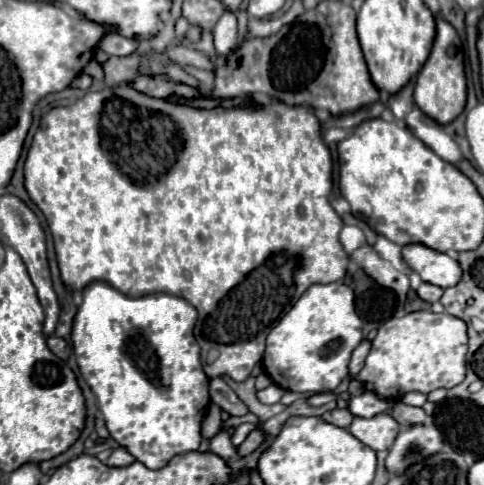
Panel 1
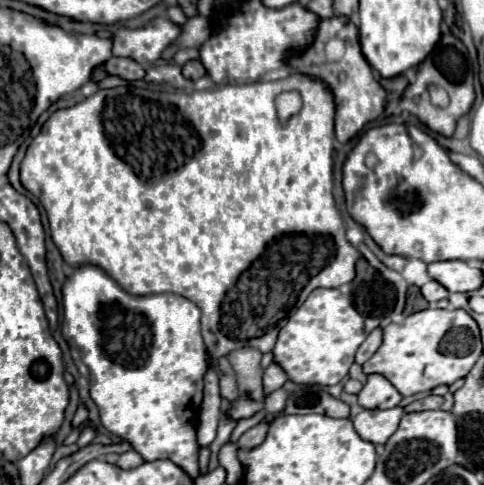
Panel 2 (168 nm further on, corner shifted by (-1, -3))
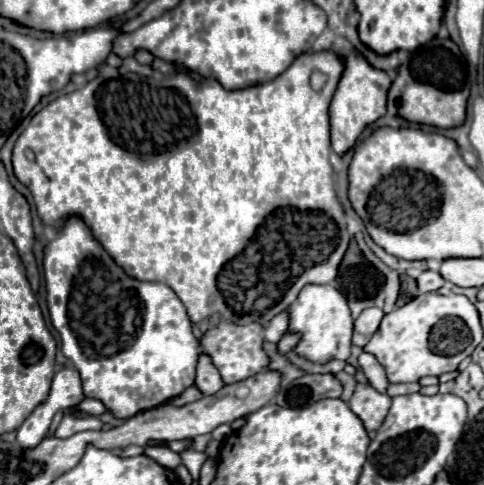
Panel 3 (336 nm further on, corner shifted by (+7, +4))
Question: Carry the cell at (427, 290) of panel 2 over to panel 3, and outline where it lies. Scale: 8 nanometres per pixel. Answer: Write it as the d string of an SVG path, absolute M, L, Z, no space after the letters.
M432 270L422 272L422 274L416 278L416 282L418 282L418 290L420 290L422 294L426 294L426 292L436 292L438 288L442 288L442 286L446 284L446 280L444 280L438 272L432 272Z

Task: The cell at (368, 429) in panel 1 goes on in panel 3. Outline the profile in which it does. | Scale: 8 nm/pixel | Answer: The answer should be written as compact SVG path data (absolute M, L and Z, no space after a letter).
M358 384L354 390L354 396L348 402L350 410L362 420L366 430L380 428L380 424L388 416L390 404L392 404L392 398L388 394L380 394L368 384Z

